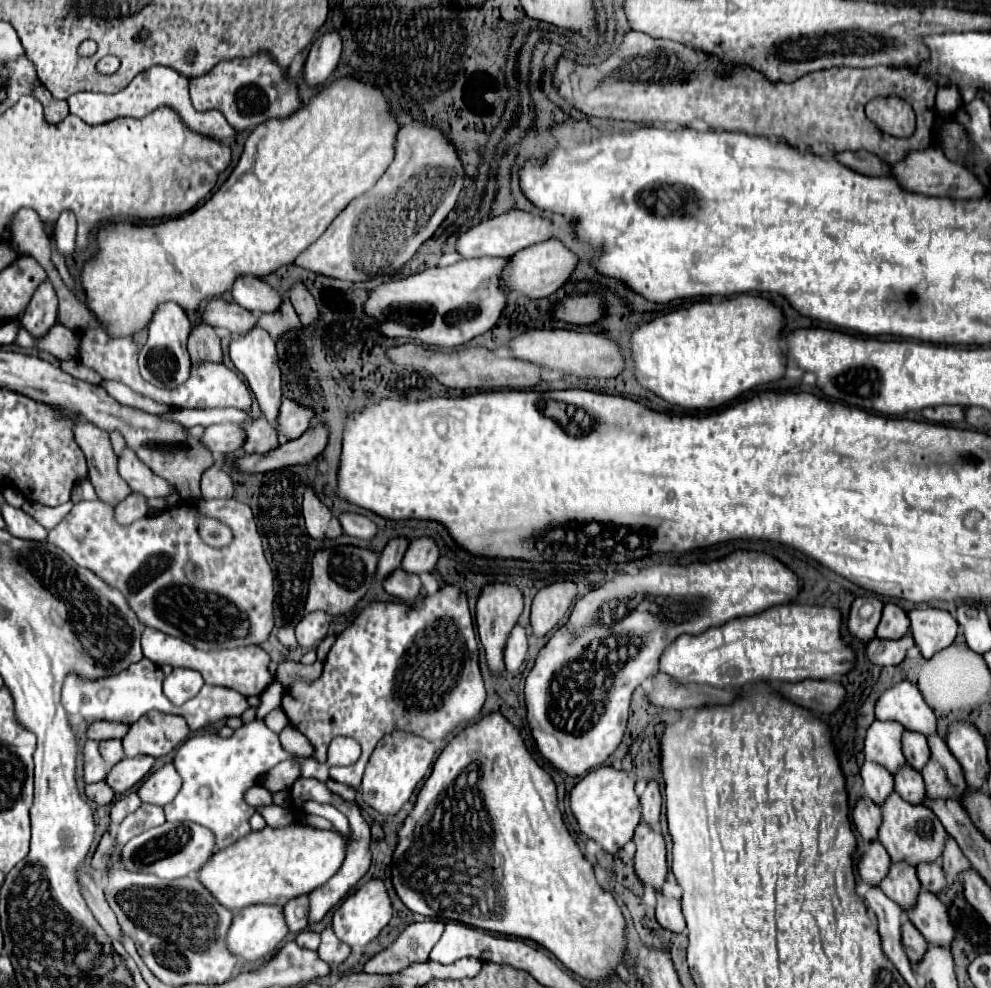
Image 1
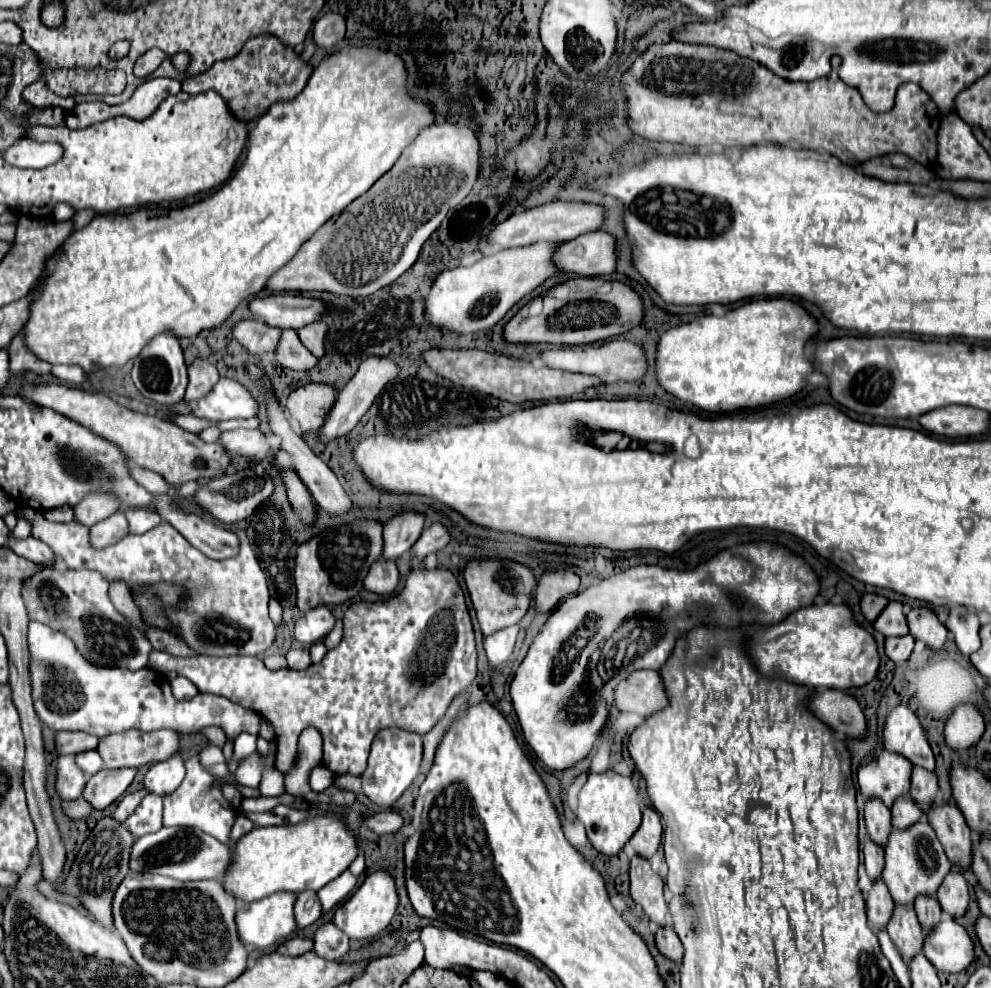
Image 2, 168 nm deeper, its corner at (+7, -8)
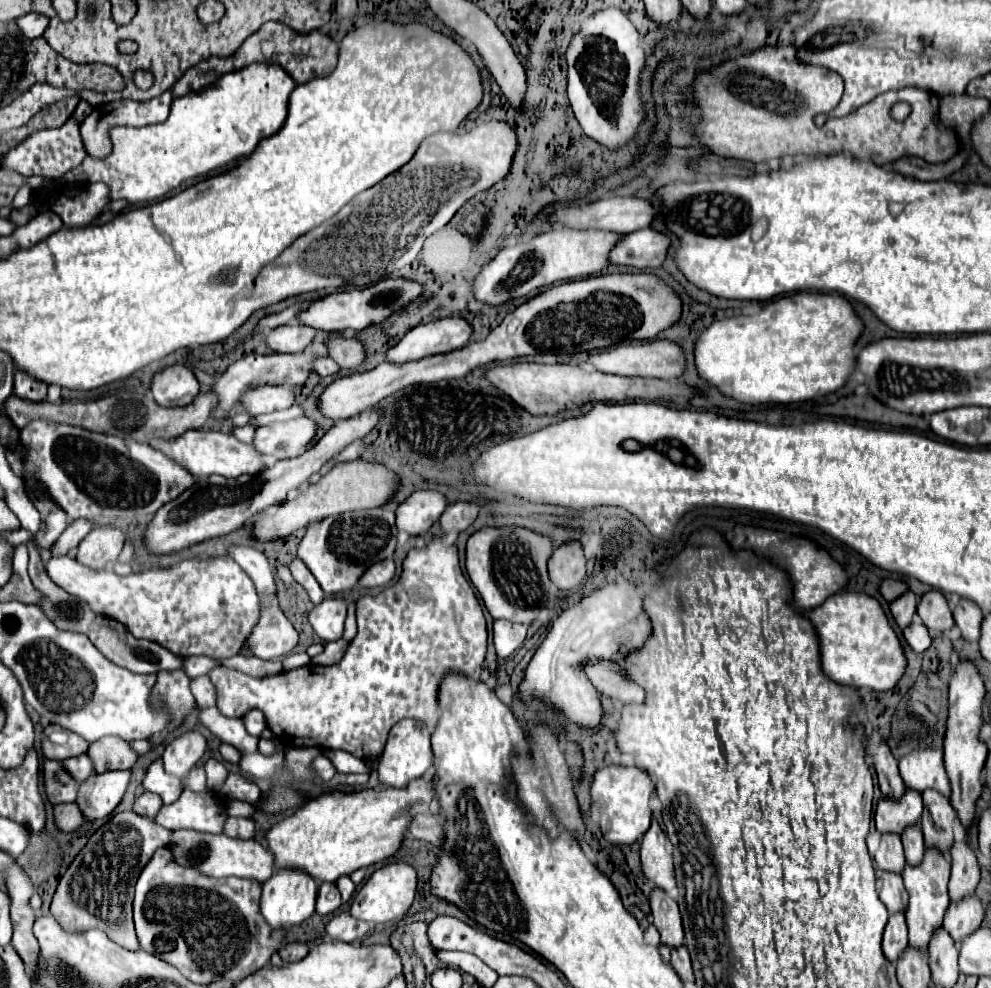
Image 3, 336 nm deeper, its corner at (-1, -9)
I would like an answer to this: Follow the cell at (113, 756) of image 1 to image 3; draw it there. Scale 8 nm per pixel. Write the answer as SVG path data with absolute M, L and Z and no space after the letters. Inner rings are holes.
M87 754L69 758L69 760L63 760L63 764L67 764L67 770L69 770L71 776L75 776L75 780L79 780L79 782L85 782L85 780L95 772L95 764L93 764L93 760L91 760Z

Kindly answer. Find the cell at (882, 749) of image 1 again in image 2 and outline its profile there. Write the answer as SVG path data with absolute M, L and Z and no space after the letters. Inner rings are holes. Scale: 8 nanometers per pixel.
M883 751L875 765L859 769L859 791L865 799L883 799L891 809L891 803L899 795L909 795L911 787L911 763L901 755Z

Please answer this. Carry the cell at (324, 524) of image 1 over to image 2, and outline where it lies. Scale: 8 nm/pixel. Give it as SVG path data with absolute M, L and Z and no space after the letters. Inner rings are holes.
M281 469L281 473L285 479L285 487L287 487L287 495L289 495L291 505L297 509L303 523L311 525L315 521L315 507L313 507L307 487L303 485L303 481L297 477L297 473L293 469Z

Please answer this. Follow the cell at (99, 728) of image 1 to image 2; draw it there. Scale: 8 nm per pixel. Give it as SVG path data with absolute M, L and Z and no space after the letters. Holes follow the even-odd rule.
M57 731L55 733L55 751L57 755L77 755L89 749L97 747L97 737L89 733L69 733L69 731Z

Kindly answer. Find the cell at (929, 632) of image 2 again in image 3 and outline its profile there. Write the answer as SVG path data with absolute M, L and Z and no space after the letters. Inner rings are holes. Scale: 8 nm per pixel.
M935 590L927 592L921 598L921 602L917 606L917 614L919 614L919 618L923 620L923 624L929 630L947 632L947 630L951 630L955 626L945 596L941 592L935 592Z

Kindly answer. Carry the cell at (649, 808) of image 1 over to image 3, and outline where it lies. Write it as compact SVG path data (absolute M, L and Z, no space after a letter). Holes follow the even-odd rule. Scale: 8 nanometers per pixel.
M653 818L651 828L641 838L641 866L647 880L665 892L675 888L673 858L667 850L667 836L661 830L659 822Z

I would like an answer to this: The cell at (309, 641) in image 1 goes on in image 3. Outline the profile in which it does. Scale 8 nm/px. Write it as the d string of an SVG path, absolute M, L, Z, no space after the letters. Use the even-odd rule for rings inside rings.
M325 598L321 604L317 604L309 612L309 624L313 626L315 634L323 640L339 640L343 634L343 622L345 622L347 606L343 600L337 598Z

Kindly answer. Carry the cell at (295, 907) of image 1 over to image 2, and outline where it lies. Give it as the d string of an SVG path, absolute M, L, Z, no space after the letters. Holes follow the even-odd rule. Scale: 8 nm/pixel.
M303 891L303 895L297 895L295 903L295 919L297 927L307 927L315 923L321 917L321 907L319 907L319 897L315 891Z

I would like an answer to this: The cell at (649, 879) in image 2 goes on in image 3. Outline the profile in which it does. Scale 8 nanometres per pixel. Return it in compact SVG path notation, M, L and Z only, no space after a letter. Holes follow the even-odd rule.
M653 888L649 896L649 904L653 914L653 924L661 934L661 944L667 946L683 944L683 926L681 926L681 914L677 902L671 896L667 896L665 890Z

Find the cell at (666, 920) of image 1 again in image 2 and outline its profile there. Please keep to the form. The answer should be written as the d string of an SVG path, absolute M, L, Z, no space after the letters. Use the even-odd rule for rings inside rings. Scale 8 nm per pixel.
M659 927L657 931L657 937L655 937L655 943L657 943L657 949L667 957L671 959L673 963L681 963L681 957L683 957L683 945L679 943L679 937L675 935L675 931L671 927Z

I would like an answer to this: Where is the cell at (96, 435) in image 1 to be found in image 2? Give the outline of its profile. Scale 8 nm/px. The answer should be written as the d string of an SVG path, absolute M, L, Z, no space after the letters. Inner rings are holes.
M91 493L75 507L75 521L83 523L85 527L91 527L103 519L107 519L111 513L115 513L121 507L121 503L109 495L109 493Z

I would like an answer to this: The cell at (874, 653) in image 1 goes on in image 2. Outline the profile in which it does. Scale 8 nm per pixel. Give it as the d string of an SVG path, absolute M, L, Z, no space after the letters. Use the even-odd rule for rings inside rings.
M903 635L903 637L887 637L885 641L885 653L891 661L895 663L901 663L901 661L907 661L911 651L913 651L913 645L915 645L915 639L911 635Z

